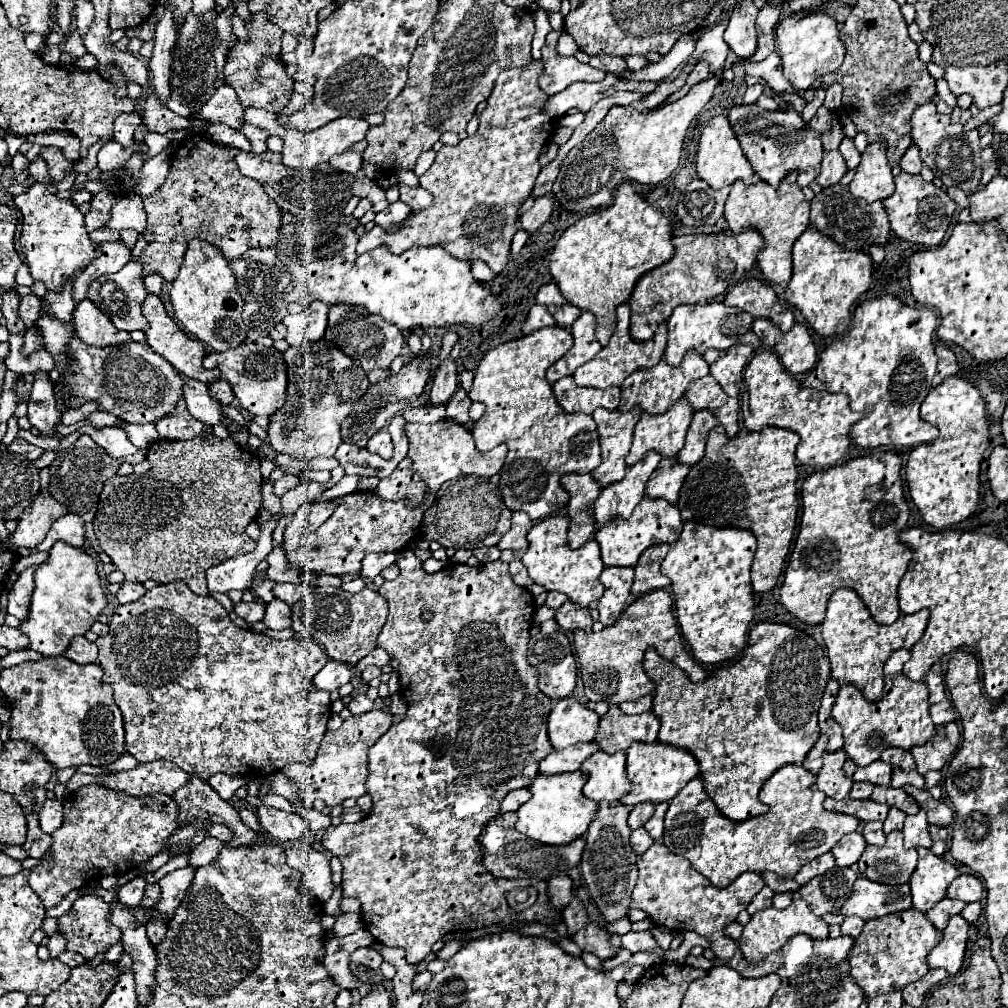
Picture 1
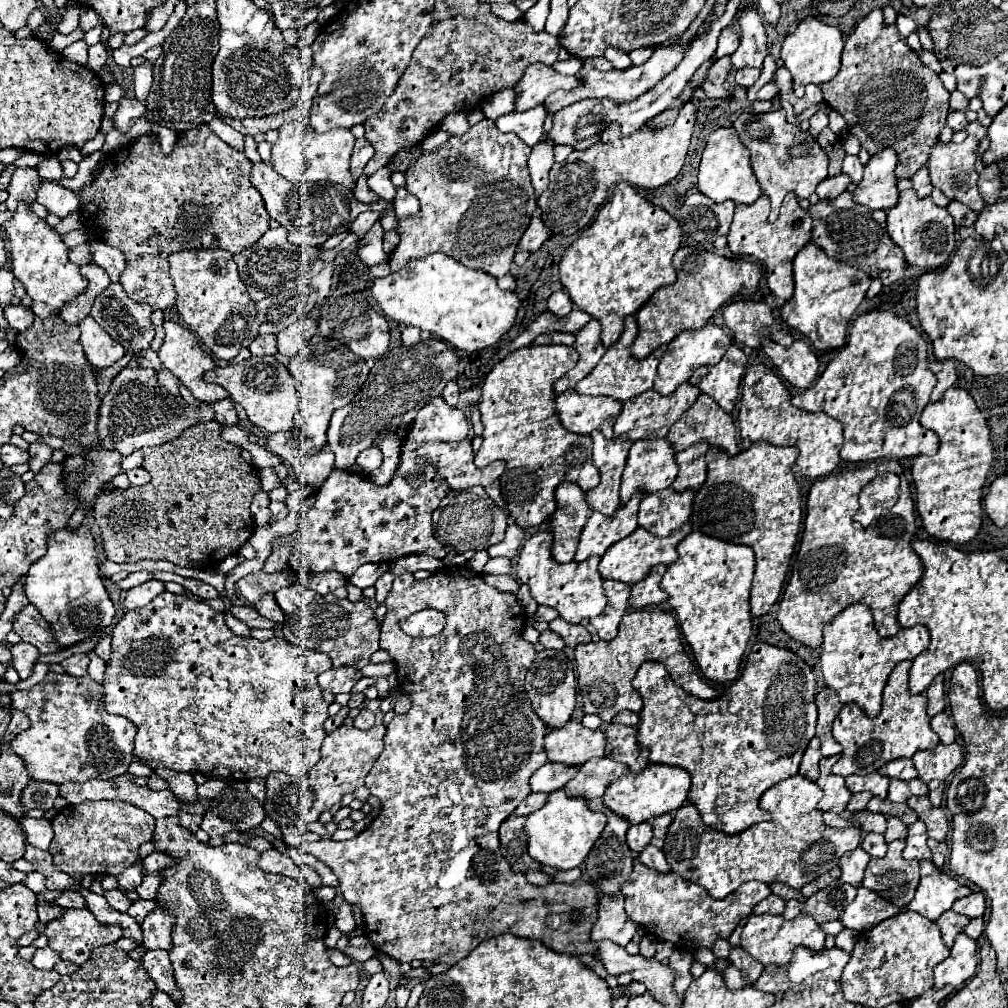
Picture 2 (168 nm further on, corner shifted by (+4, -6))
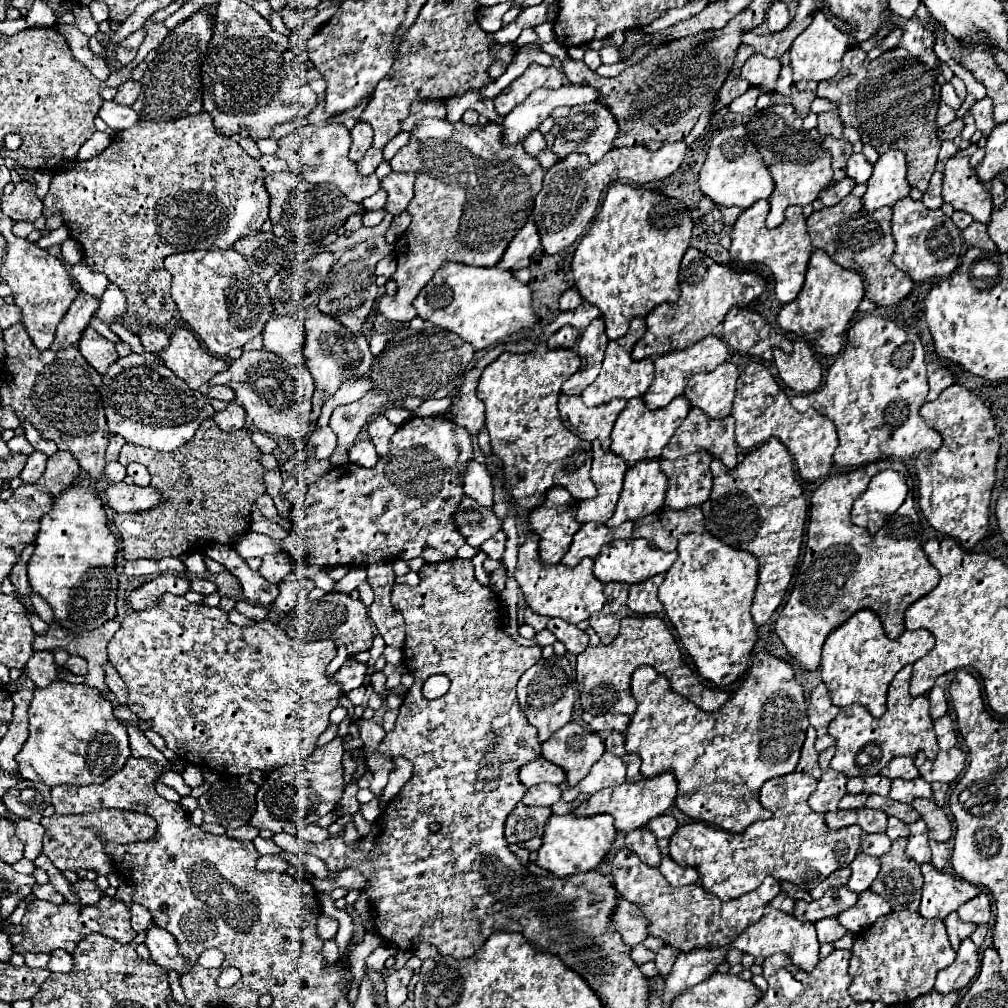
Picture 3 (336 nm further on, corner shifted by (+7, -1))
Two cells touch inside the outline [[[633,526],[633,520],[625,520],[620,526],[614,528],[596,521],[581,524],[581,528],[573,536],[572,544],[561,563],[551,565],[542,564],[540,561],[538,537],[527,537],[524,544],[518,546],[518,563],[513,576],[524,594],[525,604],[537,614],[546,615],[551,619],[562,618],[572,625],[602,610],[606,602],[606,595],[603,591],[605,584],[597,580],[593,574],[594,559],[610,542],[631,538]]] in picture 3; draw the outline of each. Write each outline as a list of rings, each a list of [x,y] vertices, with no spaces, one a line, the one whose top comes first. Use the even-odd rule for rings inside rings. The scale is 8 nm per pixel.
[[[625,520],[620,526],[614,528],[596,521],[581,524],[581,528],[573,536],[572,544],[562,558],[561,564],[573,567],[585,557],[595,559],[601,549],[610,542],[631,538],[633,526],[633,520]]]
[[[536,536],[527,537],[524,544],[518,546],[518,563],[514,578],[523,592],[526,605],[533,612],[546,615],[549,618],[562,618],[562,620],[576,625],[592,616],[595,612],[602,610],[606,595],[604,595],[600,580],[593,574],[594,559],[585,557],[576,566],[565,566],[564,564],[542,564],[539,554],[539,539]]]

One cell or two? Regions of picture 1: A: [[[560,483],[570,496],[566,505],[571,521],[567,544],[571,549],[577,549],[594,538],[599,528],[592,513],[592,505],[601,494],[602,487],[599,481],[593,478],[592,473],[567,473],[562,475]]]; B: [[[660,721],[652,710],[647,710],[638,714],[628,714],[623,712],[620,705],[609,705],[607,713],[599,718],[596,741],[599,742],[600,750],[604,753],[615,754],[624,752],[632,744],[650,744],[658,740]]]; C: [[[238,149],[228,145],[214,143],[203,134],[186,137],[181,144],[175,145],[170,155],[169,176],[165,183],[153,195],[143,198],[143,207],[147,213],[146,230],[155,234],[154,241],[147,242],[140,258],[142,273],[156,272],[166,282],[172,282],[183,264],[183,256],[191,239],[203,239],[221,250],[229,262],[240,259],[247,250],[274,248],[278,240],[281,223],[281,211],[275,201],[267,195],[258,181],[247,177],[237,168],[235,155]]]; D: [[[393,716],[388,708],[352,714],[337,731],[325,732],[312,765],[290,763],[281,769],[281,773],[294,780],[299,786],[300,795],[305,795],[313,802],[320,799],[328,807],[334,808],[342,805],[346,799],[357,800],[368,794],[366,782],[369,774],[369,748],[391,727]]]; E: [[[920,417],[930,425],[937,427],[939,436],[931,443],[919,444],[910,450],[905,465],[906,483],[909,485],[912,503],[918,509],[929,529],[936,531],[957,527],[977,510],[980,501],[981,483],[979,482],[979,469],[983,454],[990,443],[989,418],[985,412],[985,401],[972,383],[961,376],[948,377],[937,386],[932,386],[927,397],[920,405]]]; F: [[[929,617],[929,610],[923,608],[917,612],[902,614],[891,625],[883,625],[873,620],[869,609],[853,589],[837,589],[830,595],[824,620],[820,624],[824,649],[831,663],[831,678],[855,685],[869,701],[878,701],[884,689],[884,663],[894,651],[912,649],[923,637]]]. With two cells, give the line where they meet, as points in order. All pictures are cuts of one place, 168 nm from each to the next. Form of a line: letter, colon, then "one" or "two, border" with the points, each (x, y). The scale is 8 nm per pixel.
A: one
B: one
C: one
D: one
E: one
F: one

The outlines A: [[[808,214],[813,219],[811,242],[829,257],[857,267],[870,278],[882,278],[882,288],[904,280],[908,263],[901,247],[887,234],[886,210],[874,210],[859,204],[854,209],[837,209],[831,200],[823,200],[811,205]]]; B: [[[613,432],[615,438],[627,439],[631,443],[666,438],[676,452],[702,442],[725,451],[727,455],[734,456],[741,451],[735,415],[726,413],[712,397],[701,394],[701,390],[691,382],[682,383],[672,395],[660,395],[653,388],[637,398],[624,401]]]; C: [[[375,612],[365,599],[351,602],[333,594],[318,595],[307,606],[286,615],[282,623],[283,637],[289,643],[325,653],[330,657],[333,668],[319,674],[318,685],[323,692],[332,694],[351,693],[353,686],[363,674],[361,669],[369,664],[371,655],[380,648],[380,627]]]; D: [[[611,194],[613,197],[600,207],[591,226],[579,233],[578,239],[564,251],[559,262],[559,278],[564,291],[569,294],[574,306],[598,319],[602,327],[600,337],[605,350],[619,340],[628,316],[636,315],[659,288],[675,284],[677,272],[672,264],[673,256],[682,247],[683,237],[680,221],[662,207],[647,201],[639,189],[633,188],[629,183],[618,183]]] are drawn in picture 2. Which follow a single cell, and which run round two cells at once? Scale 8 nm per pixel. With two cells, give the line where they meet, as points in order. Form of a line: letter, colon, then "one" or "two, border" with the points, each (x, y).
A: one
B: two, border (700, 393), (694, 403), (670, 427), (666, 438)
C: two, border (333, 668), (350, 665), (360, 670)
D: one

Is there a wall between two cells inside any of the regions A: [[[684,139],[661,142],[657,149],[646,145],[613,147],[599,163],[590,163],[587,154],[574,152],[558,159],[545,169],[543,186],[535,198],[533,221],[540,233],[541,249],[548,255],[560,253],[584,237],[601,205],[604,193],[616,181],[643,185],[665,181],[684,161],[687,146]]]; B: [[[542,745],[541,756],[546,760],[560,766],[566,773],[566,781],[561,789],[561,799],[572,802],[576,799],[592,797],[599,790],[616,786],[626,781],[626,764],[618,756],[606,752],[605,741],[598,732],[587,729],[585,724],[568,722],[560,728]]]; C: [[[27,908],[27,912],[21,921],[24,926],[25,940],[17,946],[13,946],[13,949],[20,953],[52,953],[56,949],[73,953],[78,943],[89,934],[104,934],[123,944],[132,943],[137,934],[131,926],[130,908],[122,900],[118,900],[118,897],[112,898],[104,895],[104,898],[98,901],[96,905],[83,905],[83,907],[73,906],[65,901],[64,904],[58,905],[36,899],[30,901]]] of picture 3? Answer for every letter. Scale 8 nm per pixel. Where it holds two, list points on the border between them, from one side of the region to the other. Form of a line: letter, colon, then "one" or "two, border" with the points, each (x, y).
A: one
B: two, border (606, 752), (587, 771), (585, 776), (573, 785), (565, 785)
C: one

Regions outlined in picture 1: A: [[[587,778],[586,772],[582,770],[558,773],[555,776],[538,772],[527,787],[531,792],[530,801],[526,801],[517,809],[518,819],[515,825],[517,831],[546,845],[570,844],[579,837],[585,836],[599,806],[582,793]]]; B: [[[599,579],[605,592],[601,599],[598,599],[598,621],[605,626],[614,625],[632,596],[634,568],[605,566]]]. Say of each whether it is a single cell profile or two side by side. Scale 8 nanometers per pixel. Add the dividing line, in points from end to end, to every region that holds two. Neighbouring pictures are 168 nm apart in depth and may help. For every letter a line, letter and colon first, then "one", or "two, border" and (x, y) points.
A: one
B: one

